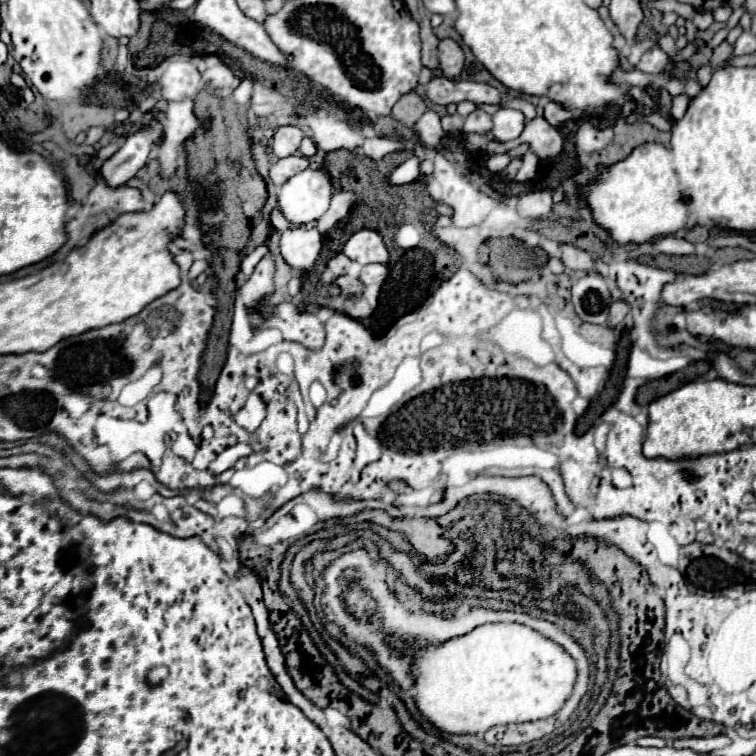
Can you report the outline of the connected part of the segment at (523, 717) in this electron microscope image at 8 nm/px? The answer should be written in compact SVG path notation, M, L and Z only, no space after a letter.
M483 625L465 637L415 655L415 699L419 711L441 731L485 733L493 725L545 719L567 701L577 669L575 661L537 631L515 625Z

